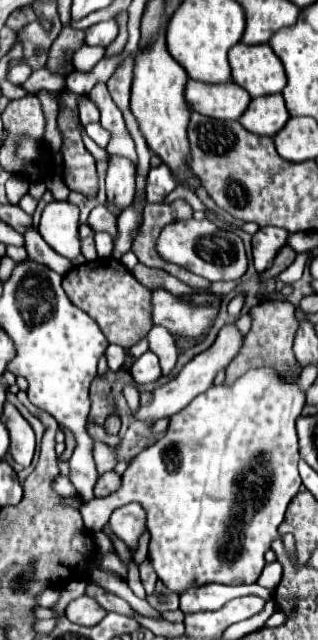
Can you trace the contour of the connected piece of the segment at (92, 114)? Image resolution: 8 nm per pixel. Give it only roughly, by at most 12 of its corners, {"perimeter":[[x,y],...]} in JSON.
{"perimeter":[[83,96],[79,102],[79,116],[83,126],[99,122],[99,110]]}

